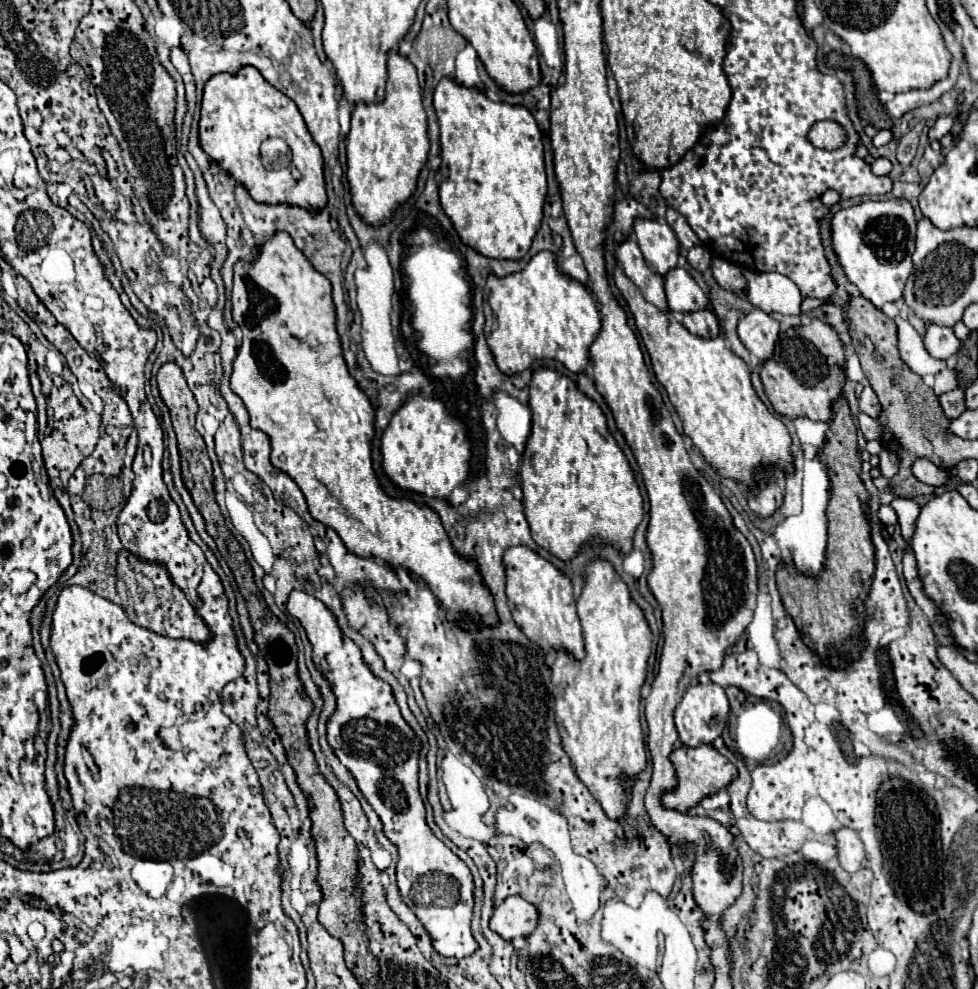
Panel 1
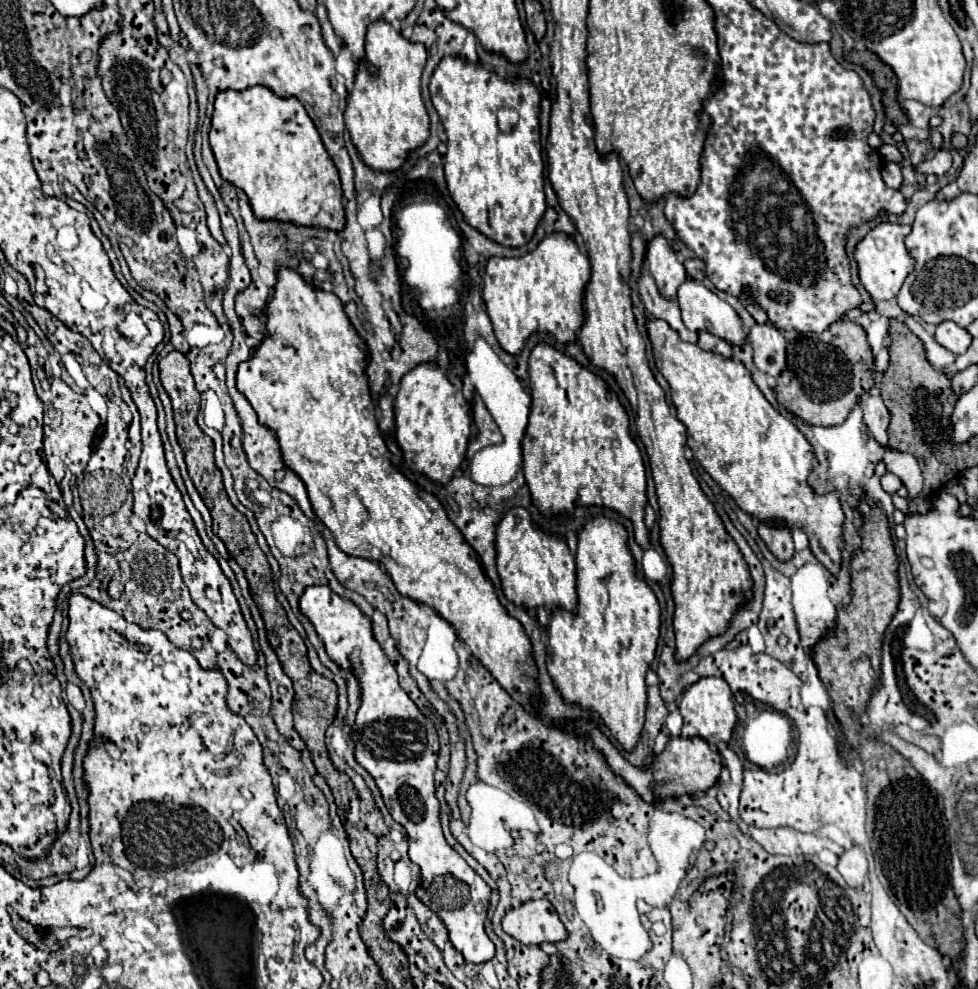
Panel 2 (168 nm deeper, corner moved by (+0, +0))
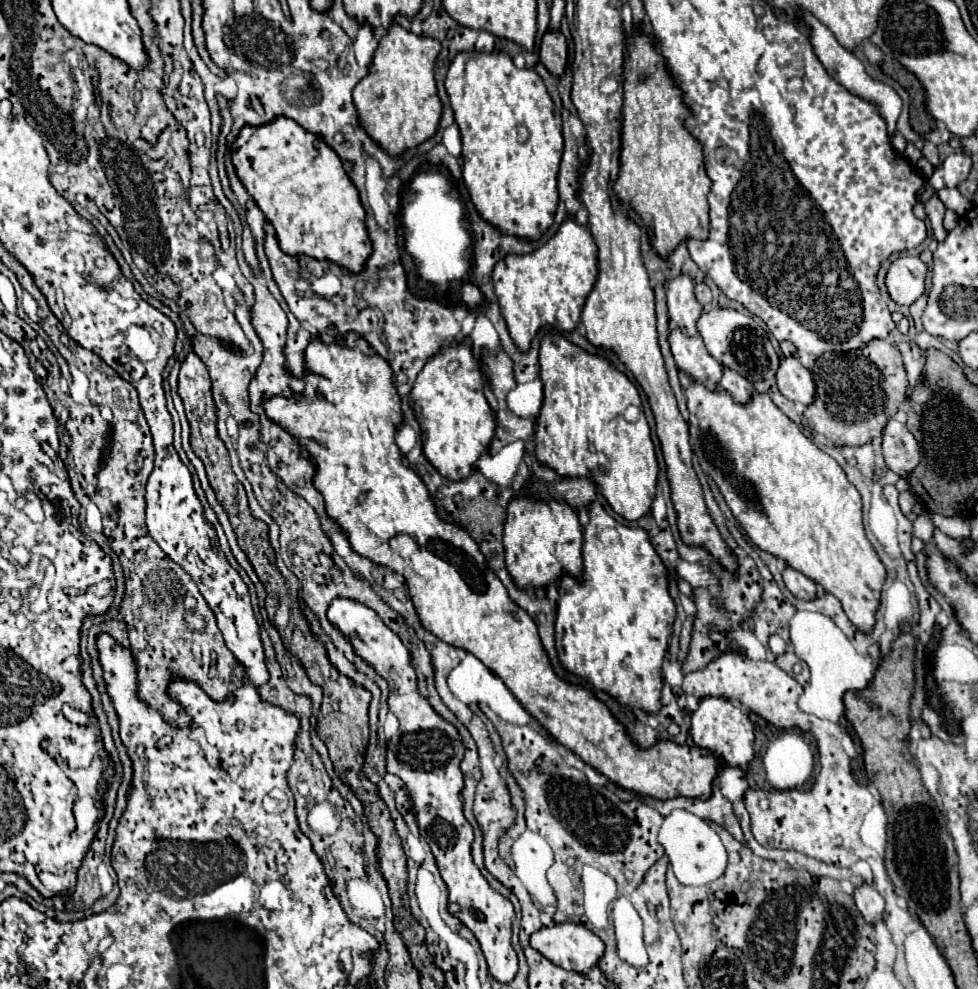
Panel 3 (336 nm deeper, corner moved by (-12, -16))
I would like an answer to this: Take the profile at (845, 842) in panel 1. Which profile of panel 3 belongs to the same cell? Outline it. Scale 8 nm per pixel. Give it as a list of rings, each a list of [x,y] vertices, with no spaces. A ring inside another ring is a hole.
[[[872,884],[858,886],[854,890],[854,900],[856,900],[856,906],[858,906],[860,914],[870,924],[882,918],[882,914],[884,914],[884,898],[878,894],[878,890]]]

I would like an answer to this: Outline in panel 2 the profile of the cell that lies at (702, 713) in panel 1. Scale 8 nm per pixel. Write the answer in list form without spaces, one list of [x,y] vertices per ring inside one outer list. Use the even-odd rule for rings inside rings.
[[[700,678],[696,684],[692,684],[684,694],[678,704],[682,716],[684,716],[684,726],[682,726],[682,736],[702,736],[708,740],[712,746],[718,742],[728,742],[732,738],[732,730],[738,722],[734,702],[732,702],[732,692],[728,684],[722,678]]]

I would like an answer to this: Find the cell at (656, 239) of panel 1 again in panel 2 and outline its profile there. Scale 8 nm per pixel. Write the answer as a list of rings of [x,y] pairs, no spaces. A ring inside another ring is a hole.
[[[656,236],[648,242],[646,264],[652,278],[656,280],[660,294],[666,300],[676,300],[676,290],[684,280],[688,280],[688,276],[664,236]]]

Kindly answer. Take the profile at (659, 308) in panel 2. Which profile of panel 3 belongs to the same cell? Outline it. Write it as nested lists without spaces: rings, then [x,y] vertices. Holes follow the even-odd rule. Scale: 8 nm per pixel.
[[[672,326],[668,334],[668,344],[674,354],[674,360],[678,368],[686,374],[690,374],[694,380],[700,380],[708,388],[718,388],[722,364],[708,354],[704,348],[702,338],[696,336],[686,336],[680,332],[680,328]]]

